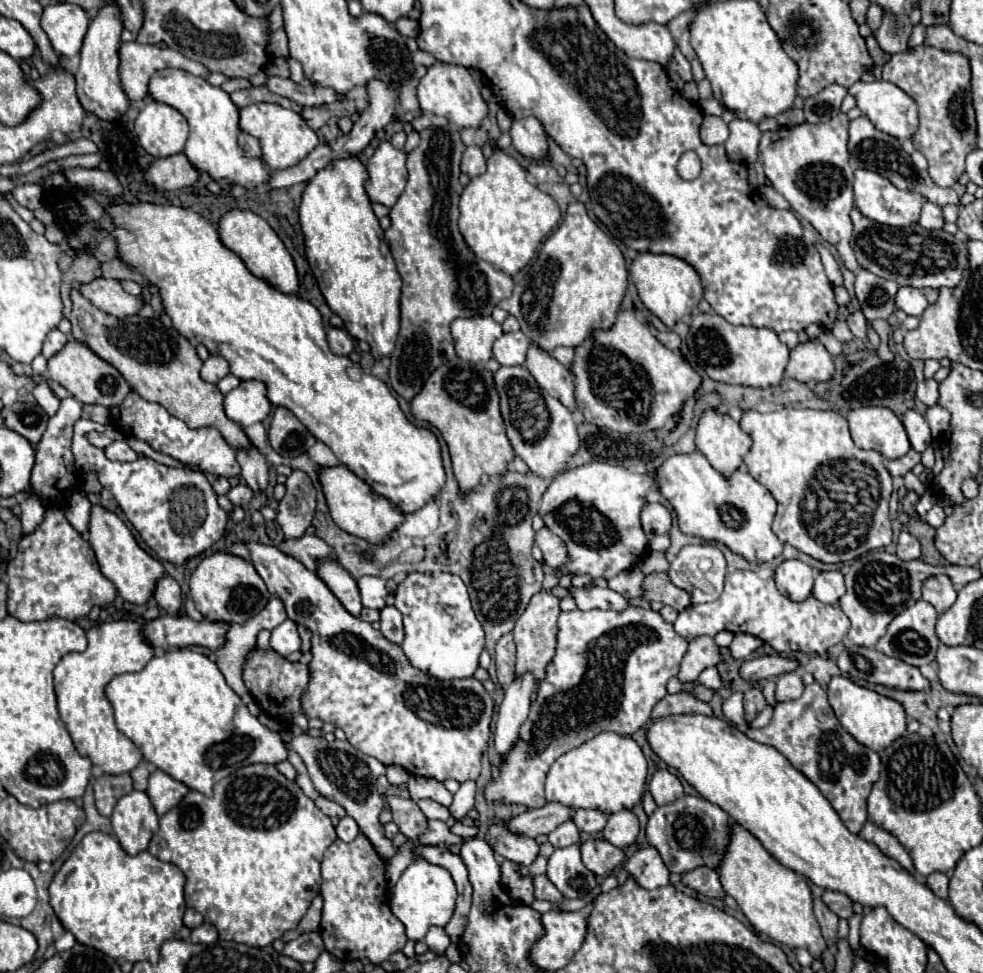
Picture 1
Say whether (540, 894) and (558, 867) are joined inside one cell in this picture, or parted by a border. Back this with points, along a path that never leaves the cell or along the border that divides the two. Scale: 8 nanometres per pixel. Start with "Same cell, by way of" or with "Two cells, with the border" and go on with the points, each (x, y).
Two cells, with the border (546, 875), (548, 881), (551, 881), (552, 885), (555, 885), (556, 889), (559, 890), (561, 894), (563, 894), (564, 899)

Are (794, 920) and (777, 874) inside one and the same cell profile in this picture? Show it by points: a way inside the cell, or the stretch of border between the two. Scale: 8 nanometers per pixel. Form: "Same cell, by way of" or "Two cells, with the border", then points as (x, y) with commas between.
Same cell, by way of (786, 897)

